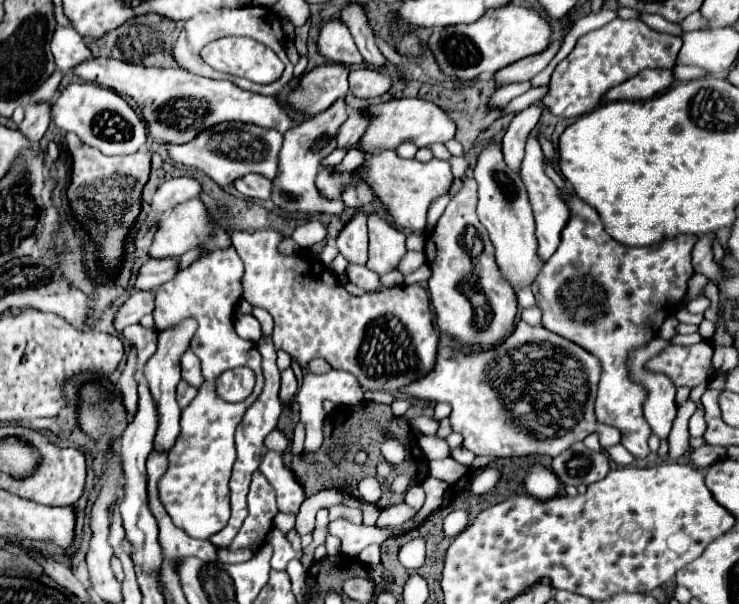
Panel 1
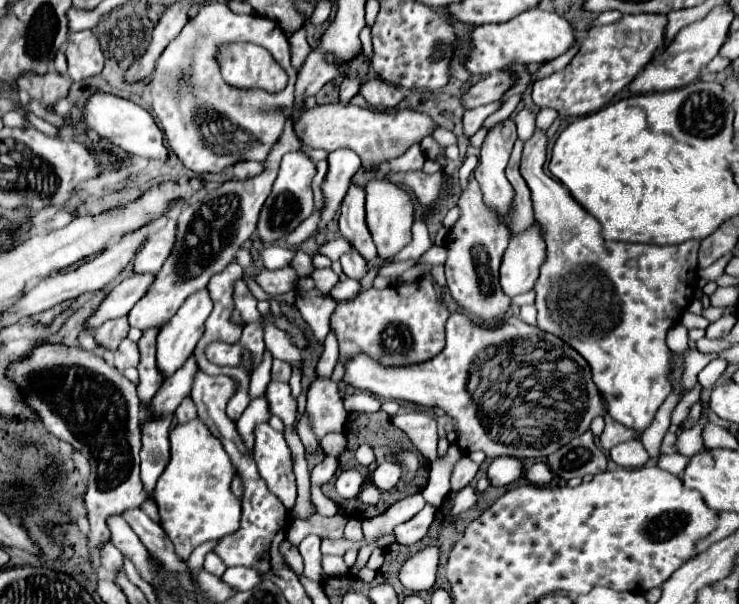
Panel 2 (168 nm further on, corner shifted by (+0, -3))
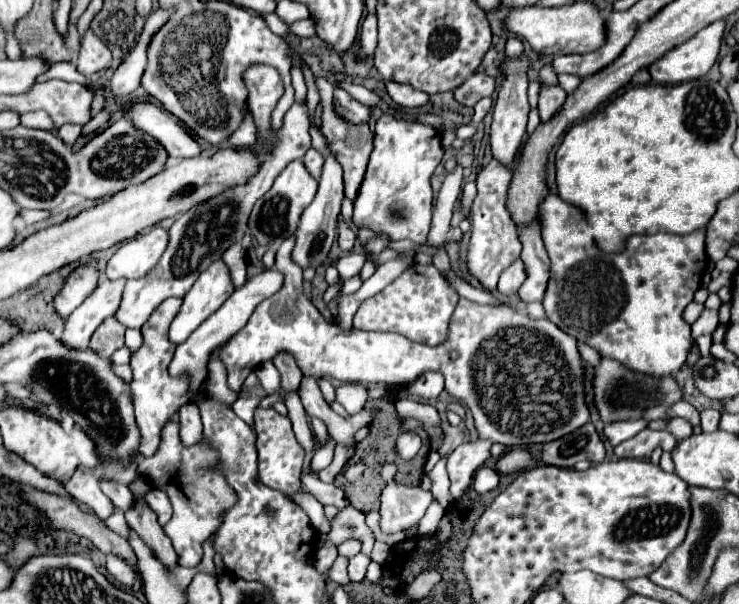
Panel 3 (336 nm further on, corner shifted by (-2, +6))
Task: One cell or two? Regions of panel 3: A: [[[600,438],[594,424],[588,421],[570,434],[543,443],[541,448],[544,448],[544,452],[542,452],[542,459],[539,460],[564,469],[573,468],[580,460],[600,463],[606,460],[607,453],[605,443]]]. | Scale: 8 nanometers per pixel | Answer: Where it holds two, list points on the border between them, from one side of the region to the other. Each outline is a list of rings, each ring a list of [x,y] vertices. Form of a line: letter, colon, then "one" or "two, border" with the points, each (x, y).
A: one

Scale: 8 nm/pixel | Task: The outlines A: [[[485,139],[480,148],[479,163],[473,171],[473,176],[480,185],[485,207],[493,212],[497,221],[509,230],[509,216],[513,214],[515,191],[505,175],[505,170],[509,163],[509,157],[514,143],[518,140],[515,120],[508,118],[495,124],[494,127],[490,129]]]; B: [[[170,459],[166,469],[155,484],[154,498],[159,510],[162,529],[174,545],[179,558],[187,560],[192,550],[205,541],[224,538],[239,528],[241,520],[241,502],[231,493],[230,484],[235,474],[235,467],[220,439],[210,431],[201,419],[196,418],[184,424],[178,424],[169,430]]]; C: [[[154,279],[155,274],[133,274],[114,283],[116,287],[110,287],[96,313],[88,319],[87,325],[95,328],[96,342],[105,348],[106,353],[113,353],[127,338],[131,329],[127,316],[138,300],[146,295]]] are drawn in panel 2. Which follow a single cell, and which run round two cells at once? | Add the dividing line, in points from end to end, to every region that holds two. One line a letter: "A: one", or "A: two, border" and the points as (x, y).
A: one
B: one
C: two, border (126, 316), (111, 318), (95, 328)

